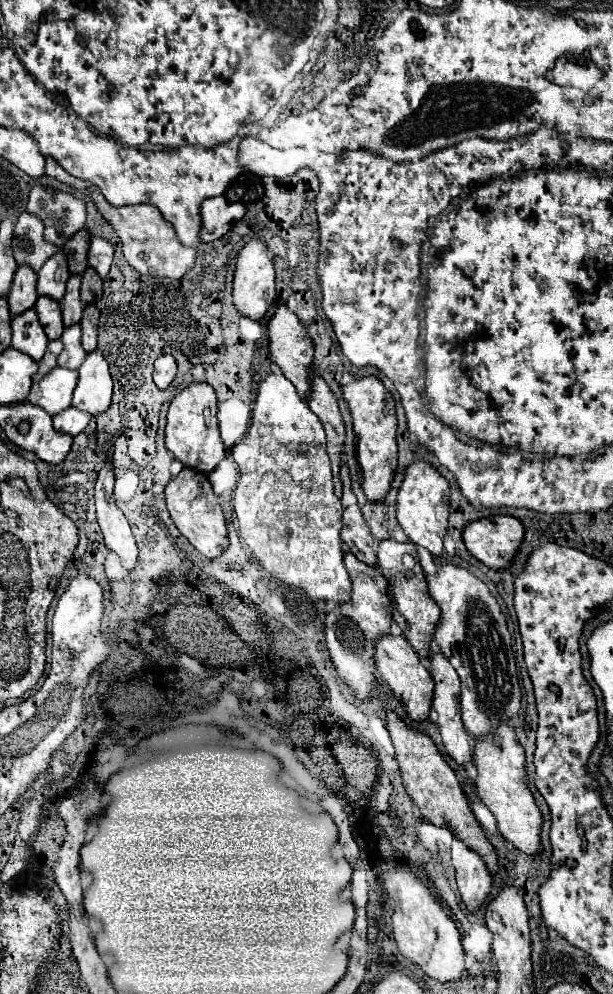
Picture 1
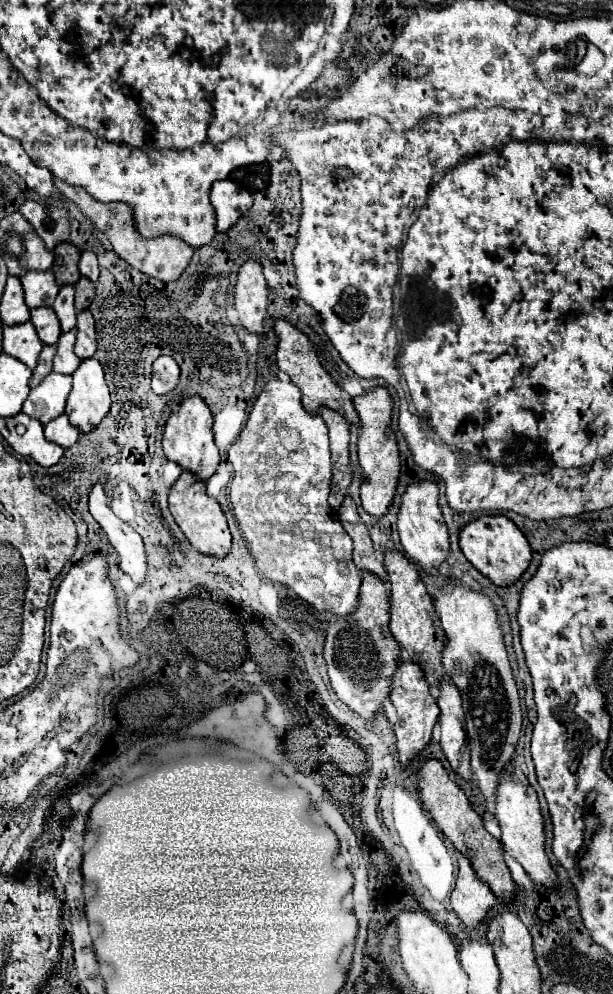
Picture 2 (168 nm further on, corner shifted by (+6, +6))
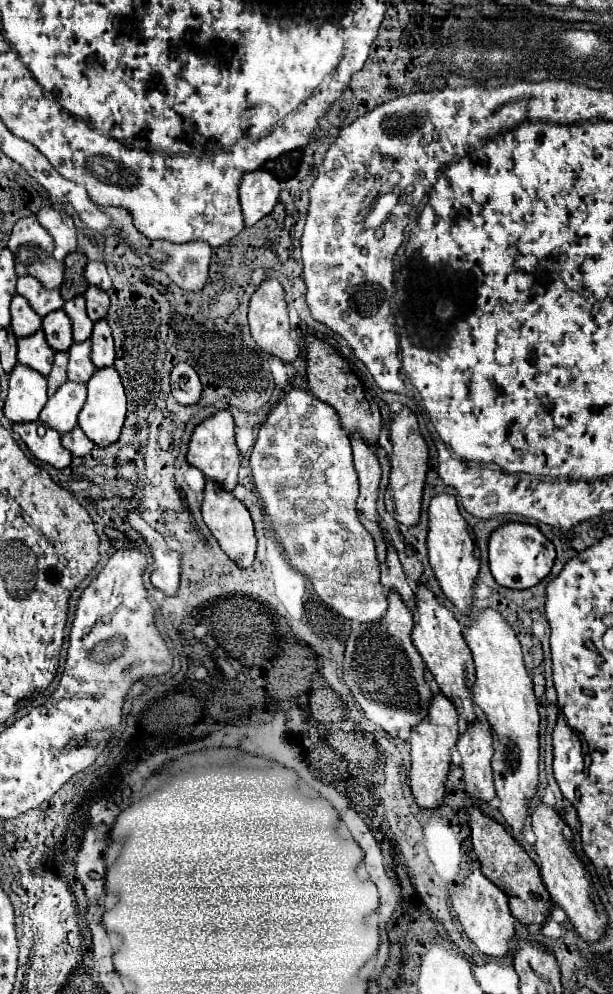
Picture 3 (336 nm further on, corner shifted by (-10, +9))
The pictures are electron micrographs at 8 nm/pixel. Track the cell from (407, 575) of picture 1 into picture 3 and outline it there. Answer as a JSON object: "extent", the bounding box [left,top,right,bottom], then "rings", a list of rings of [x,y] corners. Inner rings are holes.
{"extent":[412,587,476,723],"rings":[[[418,587],[416,595],[416,625],[412,631],[412,641],[426,661],[426,667],[434,675],[440,691],[454,703],[460,719],[466,723],[476,719],[476,711],[472,705],[472,685],[474,685],[474,663],[472,653],[462,637],[462,629],[454,619],[452,611],[446,609],[428,587]]]}

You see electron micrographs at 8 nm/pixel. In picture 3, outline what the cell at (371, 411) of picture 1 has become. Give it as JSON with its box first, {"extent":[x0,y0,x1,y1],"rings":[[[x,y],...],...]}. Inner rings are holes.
{"extent":[390,407,428,525],"rings":[[[404,407],[398,415],[394,415],[392,427],[390,427],[390,441],[392,441],[392,455],[390,455],[390,495],[394,499],[394,513],[392,517],[402,523],[402,525],[416,525],[420,521],[420,511],[422,511],[422,491],[424,491],[424,481],[426,481],[426,471],[428,471],[428,445],[418,429],[418,419],[408,407]]]}

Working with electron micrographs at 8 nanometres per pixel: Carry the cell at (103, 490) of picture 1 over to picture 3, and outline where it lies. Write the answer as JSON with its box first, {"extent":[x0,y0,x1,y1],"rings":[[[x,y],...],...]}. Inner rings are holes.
{"extent":[128,513,182,595],"rings":[[[130,513],[128,521],[138,533],[142,533],[148,547],[152,549],[152,557],[154,557],[154,571],[150,577],[152,585],[164,591],[166,595],[176,595],[180,587],[180,575],[182,575],[180,553],[170,549],[164,537],[158,531],[154,531],[138,513]]]}

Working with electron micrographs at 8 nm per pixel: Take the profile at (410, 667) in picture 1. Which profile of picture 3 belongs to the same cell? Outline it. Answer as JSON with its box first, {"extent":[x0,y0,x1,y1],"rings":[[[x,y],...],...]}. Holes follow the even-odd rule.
{"extent":[410,695,460,809],"rings":[[[434,695],[428,717],[418,723],[412,731],[410,737],[410,757],[412,757],[412,767],[410,767],[410,787],[414,793],[414,799],[418,807],[422,809],[438,809],[444,803],[444,783],[450,771],[450,757],[452,757],[452,747],[456,745],[460,733],[458,733],[458,713],[456,707],[444,697],[444,695]]]}

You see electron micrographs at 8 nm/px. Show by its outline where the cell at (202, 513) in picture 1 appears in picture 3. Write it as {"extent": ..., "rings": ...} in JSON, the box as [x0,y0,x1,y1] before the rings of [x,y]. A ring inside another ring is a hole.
{"extent":[202,481,256,567],"rings":[[[206,481],[204,489],[204,503],[202,503],[202,517],[206,525],[210,527],[212,535],[218,539],[222,551],[238,565],[238,567],[250,567],[254,563],[256,555],[256,535],[254,535],[254,523],[248,513],[248,509],[228,491],[220,489],[214,481]]]}

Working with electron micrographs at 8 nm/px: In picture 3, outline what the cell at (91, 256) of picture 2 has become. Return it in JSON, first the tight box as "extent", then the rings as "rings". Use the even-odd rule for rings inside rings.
{"extent":[84,261,112,291],"rings":[[[90,261],[86,265],[84,277],[86,277],[88,285],[94,285],[94,287],[98,287],[102,291],[108,291],[112,287],[112,279],[110,279],[110,275],[106,271],[106,265],[102,261]]]}

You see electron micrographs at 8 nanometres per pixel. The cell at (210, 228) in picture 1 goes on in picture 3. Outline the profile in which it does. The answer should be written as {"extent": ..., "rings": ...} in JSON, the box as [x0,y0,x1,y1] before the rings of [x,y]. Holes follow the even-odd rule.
{"extent":[240,171,280,227],"rings":[[[268,171],[246,173],[240,183],[240,203],[246,227],[272,213],[280,195],[280,183]]]}

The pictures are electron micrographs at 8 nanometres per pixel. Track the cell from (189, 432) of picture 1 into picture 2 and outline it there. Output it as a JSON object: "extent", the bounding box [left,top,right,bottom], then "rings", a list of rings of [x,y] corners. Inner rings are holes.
{"extent":[162,396,220,480],"rings":[[[188,396],[178,404],[178,410],[168,416],[164,426],[162,446],[166,458],[180,464],[184,470],[192,472],[198,480],[208,480],[216,472],[220,462],[220,454],[212,434],[212,420],[214,418],[208,404],[200,396]]]}

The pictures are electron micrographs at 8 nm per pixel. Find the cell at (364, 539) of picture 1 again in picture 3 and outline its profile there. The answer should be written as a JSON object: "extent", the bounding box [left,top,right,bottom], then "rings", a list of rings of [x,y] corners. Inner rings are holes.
{"extent":[380,543,416,613],"rings":[[[388,543],[388,559],[386,563],[380,567],[382,569],[382,585],[388,589],[388,591],[394,591],[398,593],[404,603],[410,607],[410,611],[414,613],[416,611],[416,599],[414,599],[414,591],[410,589],[408,581],[406,581],[406,575],[404,575],[404,569],[400,565],[400,559],[398,559],[398,553],[396,549]]]}

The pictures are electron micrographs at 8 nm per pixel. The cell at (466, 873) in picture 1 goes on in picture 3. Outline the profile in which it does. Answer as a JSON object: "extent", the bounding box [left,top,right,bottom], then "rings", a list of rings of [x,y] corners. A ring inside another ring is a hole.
{"extent":[450,869,516,959],"rings":[[[474,869],[462,883],[464,889],[452,889],[450,891],[450,903],[452,909],[462,925],[464,935],[476,945],[480,953],[486,957],[502,959],[510,951],[510,941],[514,937],[516,919],[510,913],[508,897],[502,889],[498,889],[492,881],[488,881],[480,869]]]}

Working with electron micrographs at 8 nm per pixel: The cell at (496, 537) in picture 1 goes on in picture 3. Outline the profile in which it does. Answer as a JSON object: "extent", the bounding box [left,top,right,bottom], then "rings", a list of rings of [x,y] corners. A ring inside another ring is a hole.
{"extent":[488,523,554,589],"rings":[[[506,523],[496,529],[488,543],[490,549],[490,571],[498,585],[510,589],[528,589],[540,583],[554,565],[554,545],[540,533],[538,527],[526,523]]]}

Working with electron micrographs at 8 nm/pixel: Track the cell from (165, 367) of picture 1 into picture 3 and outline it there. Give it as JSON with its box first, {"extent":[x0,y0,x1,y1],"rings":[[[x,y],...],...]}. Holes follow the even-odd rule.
{"extent":[170,363,202,405],"rings":[[[178,363],[172,369],[170,387],[172,387],[172,397],[180,405],[194,405],[200,401],[202,383],[200,383],[196,371],[188,363]]]}

